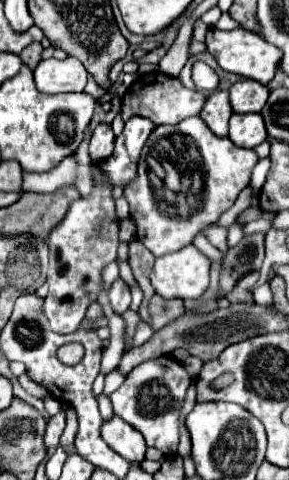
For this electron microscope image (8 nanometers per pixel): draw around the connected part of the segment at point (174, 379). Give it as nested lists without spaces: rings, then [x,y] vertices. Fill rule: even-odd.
[[[161,356],[135,368],[109,398],[113,412],[127,424],[137,428],[145,436],[147,446],[161,450],[165,456],[175,456],[179,446],[179,408],[189,384],[191,376],[187,374],[187,370],[177,360]]]

